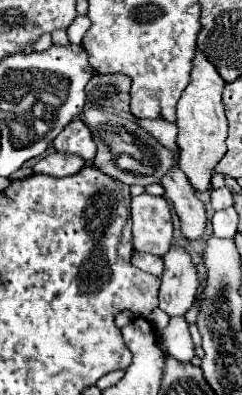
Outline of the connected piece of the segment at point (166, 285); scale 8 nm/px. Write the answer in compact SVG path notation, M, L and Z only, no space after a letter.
M173 245L165 253L165 271L161 275L161 291L159 291L159 309L163 309L169 317L185 315L195 301L199 289L199 275L195 263L179 245Z

